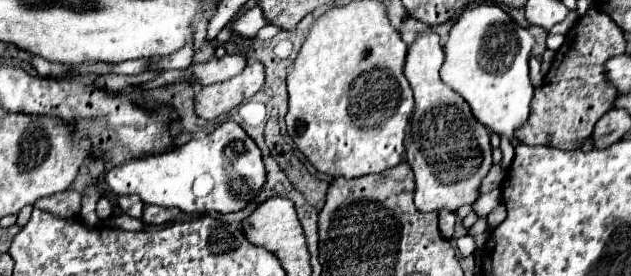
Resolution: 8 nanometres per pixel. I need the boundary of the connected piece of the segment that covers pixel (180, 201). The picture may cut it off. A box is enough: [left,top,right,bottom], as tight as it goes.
[104,120,268,212]

